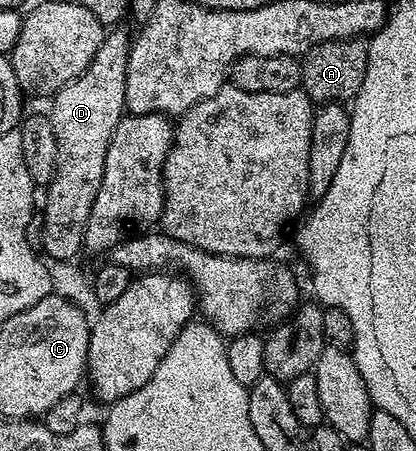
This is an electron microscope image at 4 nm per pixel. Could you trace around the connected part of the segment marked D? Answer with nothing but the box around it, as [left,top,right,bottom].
[41,29,132,260]

